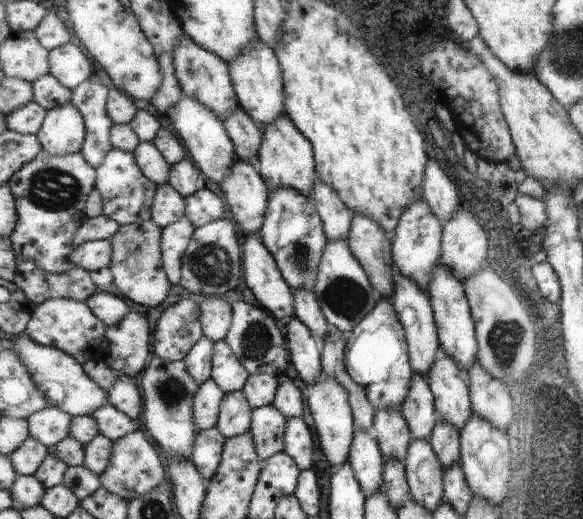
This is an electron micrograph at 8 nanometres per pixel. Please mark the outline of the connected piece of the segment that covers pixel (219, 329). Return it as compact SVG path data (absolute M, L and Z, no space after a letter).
M208 298L202 304L203 336L216 343L225 340L231 328L234 313L226 301Z

